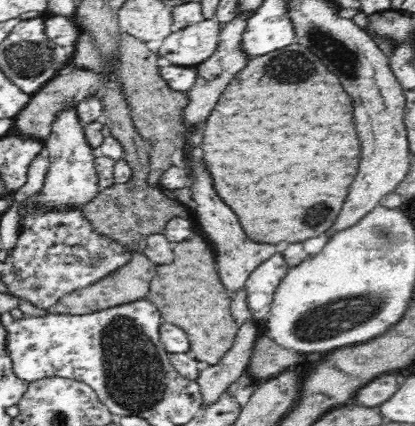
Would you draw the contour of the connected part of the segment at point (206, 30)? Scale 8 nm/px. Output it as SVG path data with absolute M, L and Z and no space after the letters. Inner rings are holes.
M204 20L171 32L163 40L159 54L174 66L196 67L214 54L223 26L226 24Z

